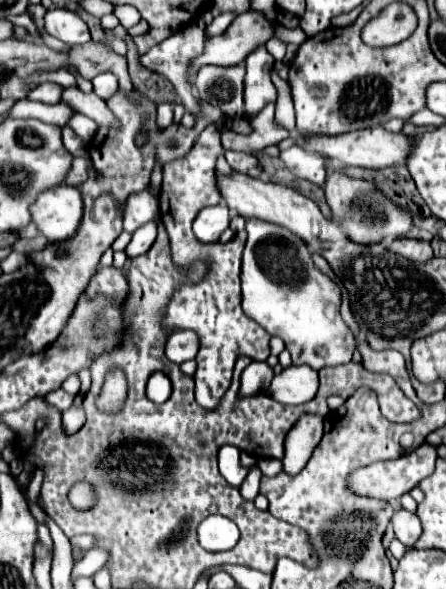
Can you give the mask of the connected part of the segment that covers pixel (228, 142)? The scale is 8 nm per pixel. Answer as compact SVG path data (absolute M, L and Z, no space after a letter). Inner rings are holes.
M267 105L263 111L250 122L253 132L250 135L237 135L235 131L221 133L223 149L233 151L255 151L265 149L267 145L281 143L289 137L289 131L275 121L275 105Z

